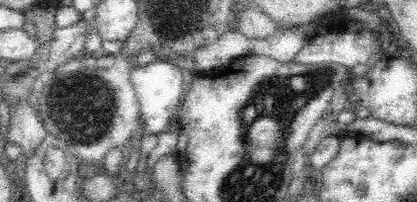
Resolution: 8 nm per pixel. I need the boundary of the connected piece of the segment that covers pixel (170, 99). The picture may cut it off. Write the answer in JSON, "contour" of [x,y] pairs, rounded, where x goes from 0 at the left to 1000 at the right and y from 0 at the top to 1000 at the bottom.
{"contour":[[[386,282],[381,302],[362,302],[343,332],[319,332],[309,351],[312,411],[321,431],[329,490],[333,495],[336,559],[343,579],[345,668],[369,673],[391,658],[391,639],[405,609],[415,569],[415,540],[429,520],[439,421],[434,342],[405,292]]]}

